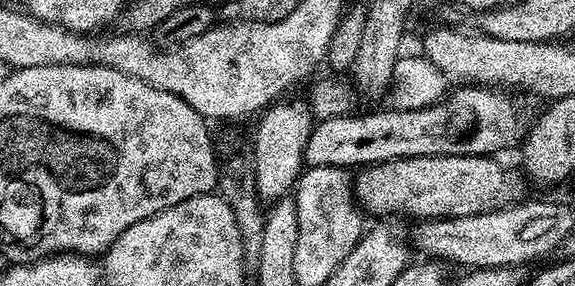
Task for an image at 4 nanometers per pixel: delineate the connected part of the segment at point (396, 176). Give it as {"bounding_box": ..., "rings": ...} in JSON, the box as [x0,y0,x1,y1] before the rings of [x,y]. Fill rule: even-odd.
{"bounding_box":[353,155,523,219],"rings":[[[449,155],[448,157],[398,157],[396,161],[385,161],[381,165],[368,165],[366,167],[360,168],[359,173],[353,177],[353,192],[354,199],[357,205],[364,214],[369,215],[369,213],[376,213],[376,218],[387,219],[390,213],[404,213],[407,217],[415,217],[414,219],[442,219],[444,217],[472,217],[478,213],[488,213],[494,209],[501,209],[505,205],[512,204],[514,199],[520,198],[522,196],[521,191],[523,185],[519,182],[520,174],[514,173],[511,169],[506,169],[505,166],[499,162],[491,155],[484,155],[482,157],[462,157],[462,155]]]}

